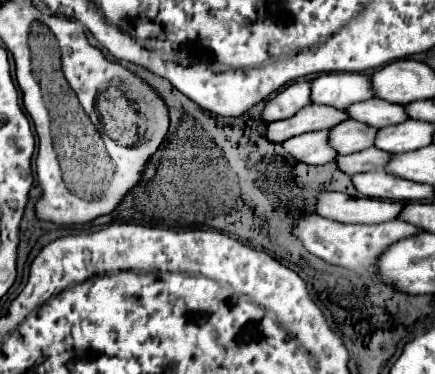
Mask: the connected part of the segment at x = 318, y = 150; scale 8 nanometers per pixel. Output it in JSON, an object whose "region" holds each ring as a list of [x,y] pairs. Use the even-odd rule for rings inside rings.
{"region":[[[307,132],[293,136],[283,142],[283,148],[299,162],[305,164],[327,164],[335,158],[335,150],[327,144],[327,132]]]}

